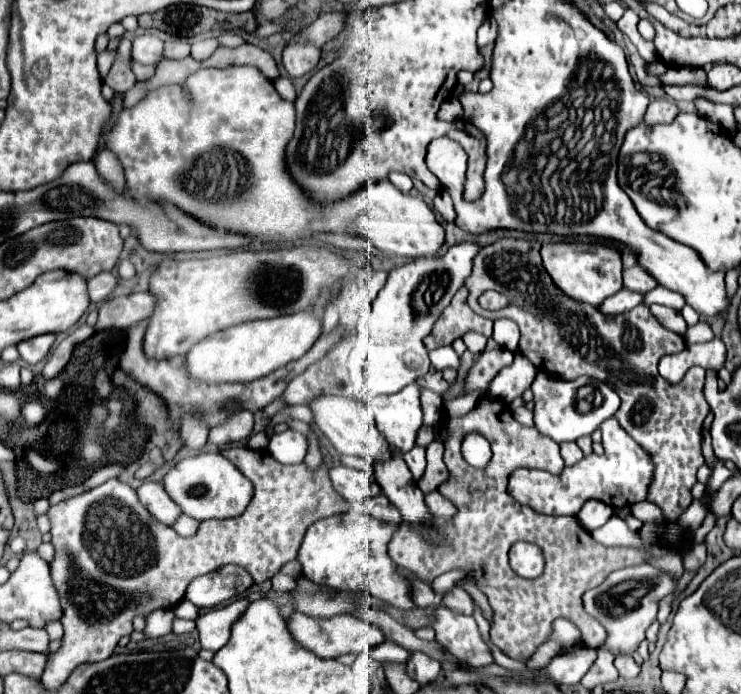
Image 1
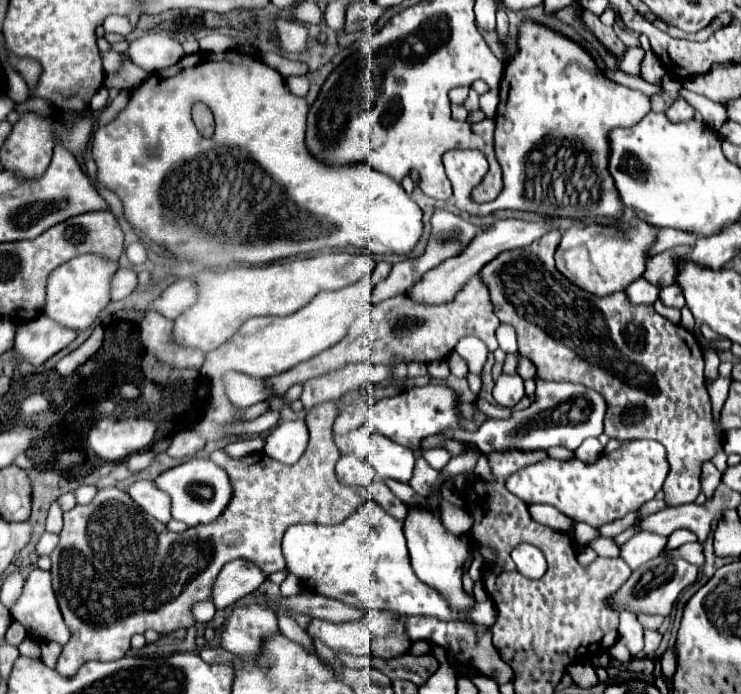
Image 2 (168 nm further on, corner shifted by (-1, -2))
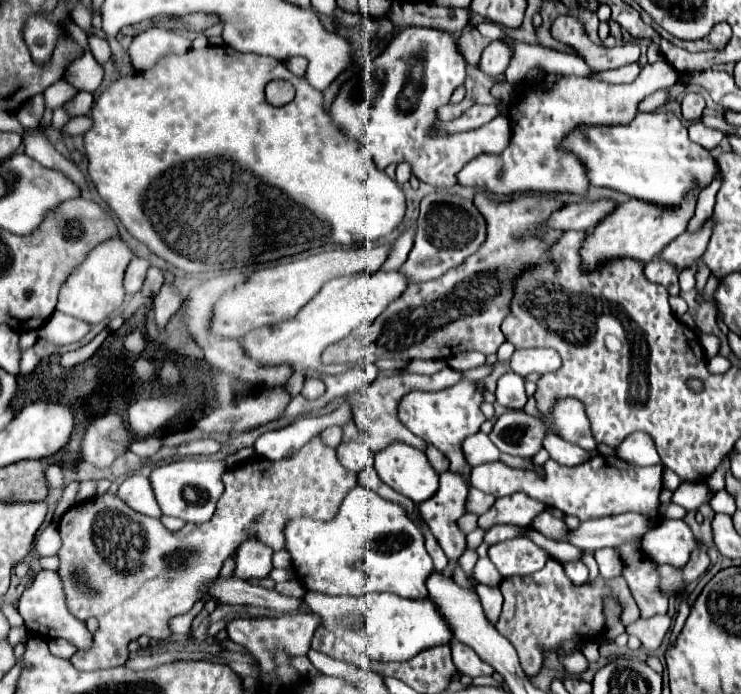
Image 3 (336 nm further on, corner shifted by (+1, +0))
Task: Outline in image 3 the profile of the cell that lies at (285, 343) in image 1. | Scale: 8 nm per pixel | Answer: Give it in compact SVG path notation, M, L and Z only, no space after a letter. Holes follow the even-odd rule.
M375 272L375 274L353 274L343 276L327 282L319 294L305 304L295 318L289 322L273 324L273 326L261 326L257 330L251 330L245 334L239 342L245 354L259 366L289 366L295 376L303 374L305 370L315 370L319 374L336 375L343 373L355 364L342 364L334 367L321 364L321 352L339 340L343 340L351 330L355 330L359 324L367 320L375 320L391 300L395 300L403 290L407 288L407 278L393 272Z

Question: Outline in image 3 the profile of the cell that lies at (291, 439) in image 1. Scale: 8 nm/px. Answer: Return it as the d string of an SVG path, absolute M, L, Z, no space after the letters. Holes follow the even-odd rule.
M347 398L335 412L323 416L303 416L291 422L285 428L265 432L255 442L255 452L267 460L283 460L291 458L301 450L313 436L317 436L323 428L331 424L345 426L351 418L351 403Z

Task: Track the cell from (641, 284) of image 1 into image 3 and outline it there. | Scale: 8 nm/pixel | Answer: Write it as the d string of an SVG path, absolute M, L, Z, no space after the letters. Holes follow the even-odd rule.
M707 220L699 232L693 232L693 234L683 232L681 236L677 236L669 246L665 246L659 258L665 262L673 262L675 270L681 272L689 268L705 252L709 234L711 234L711 220Z

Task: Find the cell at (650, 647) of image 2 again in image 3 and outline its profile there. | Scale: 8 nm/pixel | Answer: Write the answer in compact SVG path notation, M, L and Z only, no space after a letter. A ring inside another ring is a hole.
M663 614L663 616L653 616L647 620L643 620L643 618L635 620L633 624L627 626L627 634L637 636L647 652L655 652L661 646L669 628L671 628L671 618L667 614Z

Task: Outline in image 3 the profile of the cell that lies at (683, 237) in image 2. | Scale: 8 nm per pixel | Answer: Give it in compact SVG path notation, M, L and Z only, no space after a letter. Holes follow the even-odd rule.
M717 176L713 180L711 186L707 186L701 194L699 194L699 200L697 200L697 208L695 208L695 216L689 220L687 224L687 232L691 230L697 230L697 226L701 226L701 222L705 218L711 218L711 212L713 212L713 204L715 204L715 194L721 186L721 176Z

